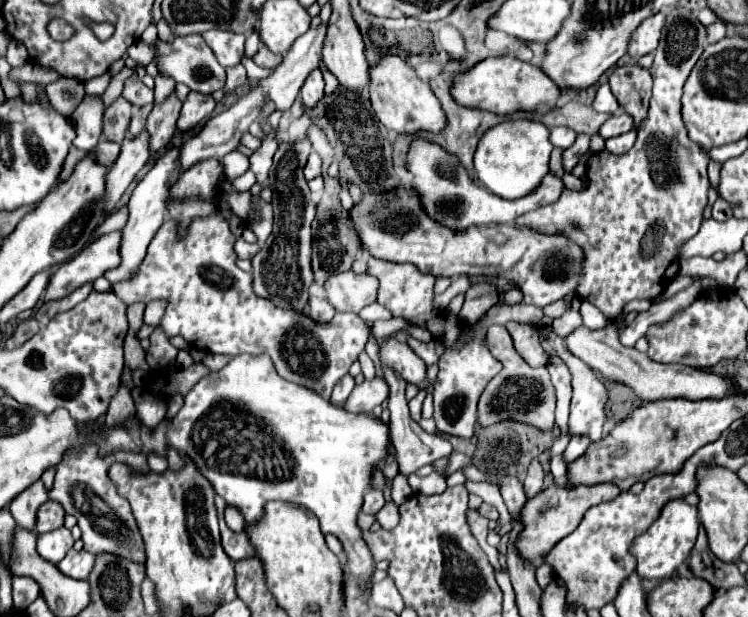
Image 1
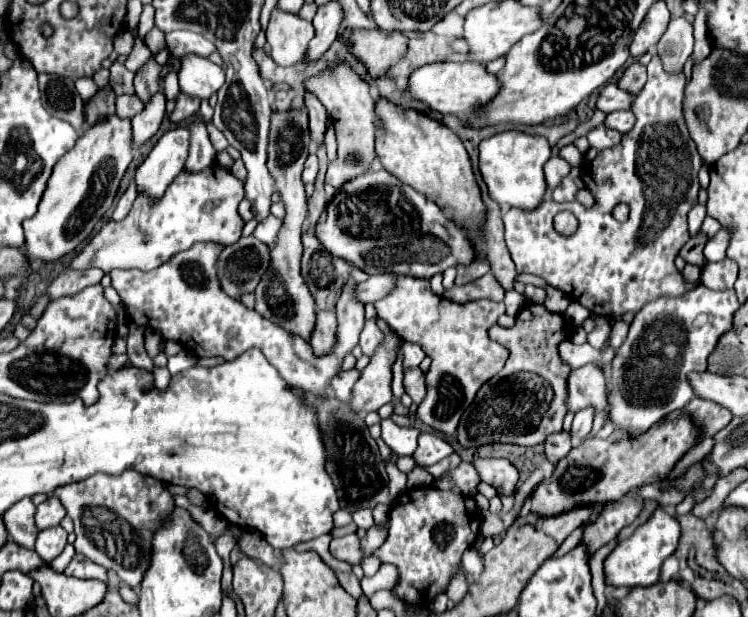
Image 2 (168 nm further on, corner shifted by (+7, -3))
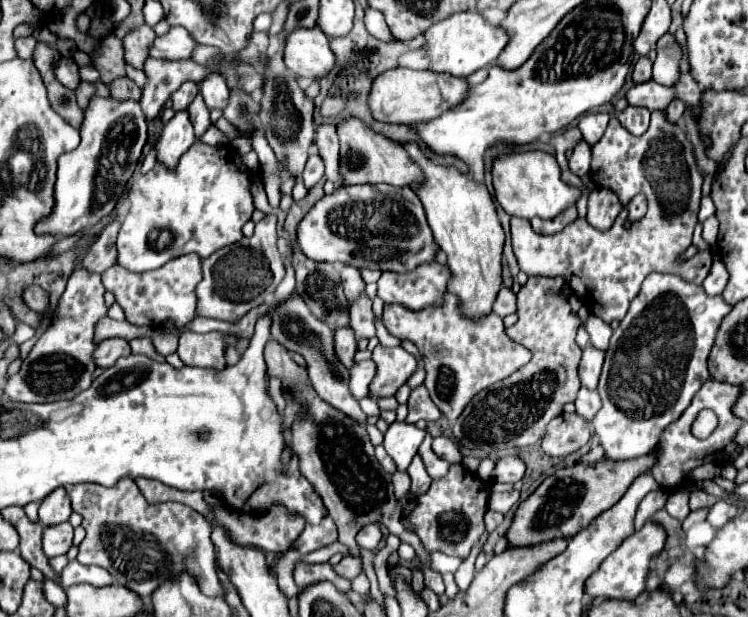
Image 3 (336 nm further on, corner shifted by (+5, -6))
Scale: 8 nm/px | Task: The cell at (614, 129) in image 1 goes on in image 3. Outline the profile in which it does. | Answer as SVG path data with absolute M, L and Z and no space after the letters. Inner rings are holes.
M627 107L621 113L617 113L615 117L619 119L619 123L631 133L631 135L643 135L649 127L649 109L643 107Z

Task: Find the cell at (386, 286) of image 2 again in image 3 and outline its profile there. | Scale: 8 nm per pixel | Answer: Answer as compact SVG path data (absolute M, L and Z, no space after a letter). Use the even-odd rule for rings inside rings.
M425 263L409 273L385 271L377 281L377 297L385 303L399 303L417 311L439 303L449 277L449 269L439 263Z

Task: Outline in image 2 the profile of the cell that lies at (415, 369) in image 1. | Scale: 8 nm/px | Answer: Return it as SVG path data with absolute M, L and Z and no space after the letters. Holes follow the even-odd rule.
M411 368L411 370L405 370L405 392L411 396L413 404L421 404L423 398L425 398L425 374L419 370L419 368Z

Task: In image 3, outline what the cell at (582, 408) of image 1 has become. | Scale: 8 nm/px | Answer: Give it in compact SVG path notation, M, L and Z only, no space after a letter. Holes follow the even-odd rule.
M591 345L583 349L583 359L581 359L581 365L579 365L579 379L581 379L581 385L587 387L589 391L597 389L603 359L605 359L605 353L599 351L599 349L595 349Z

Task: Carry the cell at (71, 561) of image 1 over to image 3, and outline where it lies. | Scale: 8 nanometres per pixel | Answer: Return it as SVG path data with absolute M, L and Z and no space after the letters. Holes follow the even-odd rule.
M71 561L63 573L61 573L61 585L63 589L75 583L91 583L97 587L107 587L111 583L115 583L115 579L111 579L109 571L103 571L103 567L95 567L95 565L81 565L77 561Z

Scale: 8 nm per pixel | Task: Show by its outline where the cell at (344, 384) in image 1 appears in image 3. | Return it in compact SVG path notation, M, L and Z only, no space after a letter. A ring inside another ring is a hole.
M361 361L361 363L355 363L351 369L349 369L349 391L351 395L361 401L363 397L367 397L367 385L371 383L371 379L375 377L375 363L373 361Z

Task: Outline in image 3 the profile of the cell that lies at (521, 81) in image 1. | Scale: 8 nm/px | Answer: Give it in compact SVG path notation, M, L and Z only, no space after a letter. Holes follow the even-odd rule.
M397 67L381 73L373 81L369 105L373 117L379 121L417 125L439 117L443 111L449 111L455 103L459 103L459 99L463 99L463 95L467 95L467 91L469 91L467 77L453 77L453 75L439 75L433 71L415 71Z

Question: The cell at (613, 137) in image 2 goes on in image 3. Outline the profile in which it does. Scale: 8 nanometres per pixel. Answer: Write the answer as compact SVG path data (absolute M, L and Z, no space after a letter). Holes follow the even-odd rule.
M593 113L593 115L585 115L577 127L581 129L585 141L589 145L595 145L603 137L603 131L607 129L607 125L609 125L607 113Z

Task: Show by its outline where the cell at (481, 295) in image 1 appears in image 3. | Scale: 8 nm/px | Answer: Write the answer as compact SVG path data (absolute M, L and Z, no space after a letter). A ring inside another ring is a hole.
M501 287L499 289L499 293L497 293L497 299L495 299L495 303L493 303L493 311L499 315L499 317L505 317L505 315L509 315L509 313L515 313L515 293L509 289L509 287Z

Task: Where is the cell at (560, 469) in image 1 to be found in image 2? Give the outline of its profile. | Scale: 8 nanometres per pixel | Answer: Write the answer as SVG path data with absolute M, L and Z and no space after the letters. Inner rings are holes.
M569 430L553 432L553 434L547 436L545 454L553 464L557 464L563 456L567 456L569 450L571 450L571 432Z

